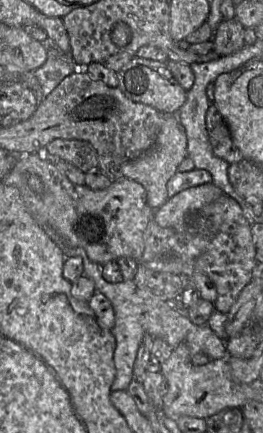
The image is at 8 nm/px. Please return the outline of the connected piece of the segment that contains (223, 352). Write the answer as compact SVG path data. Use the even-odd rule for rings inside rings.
M87 255L81 256L84 266L83 276L92 279L96 291L104 294L111 302L115 312L115 326L112 335L115 337L116 346L114 351L114 364L116 376L111 385L111 392L127 390L130 382L134 379L133 369L137 357L138 348L144 335L149 334L153 338L163 339L172 349L180 342L185 342L191 356L202 352L210 360L226 359L228 356L225 341L220 339L208 324L195 325L188 319L185 313L176 310L172 303L162 300L149 291L140 289L133 281L109 283L102 275L102 265L91 261Z

